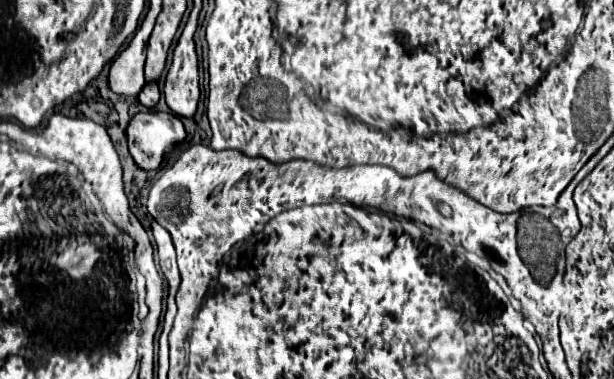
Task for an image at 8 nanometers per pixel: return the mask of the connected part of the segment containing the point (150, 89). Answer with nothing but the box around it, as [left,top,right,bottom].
[138,82,160,108]

